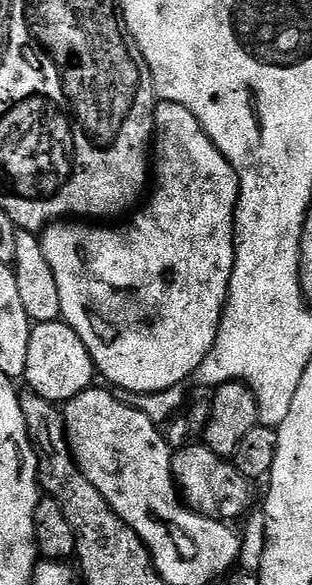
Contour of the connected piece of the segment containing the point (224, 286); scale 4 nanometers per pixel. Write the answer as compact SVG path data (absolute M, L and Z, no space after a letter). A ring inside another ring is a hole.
M159 102L154 108L154 138L152 140L152 191L154 187L154 196L150 199L150 204L133 216L131 223L126 223L123 227L114 227L118 225L78 225L82 227L73 227L73 222L58 221L41 232L42 248L44 257L48 257L48 265L52 265L52 273L56 273L56 285L60 288L60 309L62 310L62 319L87 346L88 353L94 362L95 372L107 379L111 388L119 387L125 391L132 392L133 395L147 395L157 391L167 391L173 387L185 384L185 379L197 372L200 361L208 357L208 349L216 341L216 333L220 329L222 320L222 311L226 308L226 299L230 295L230 278L234 268L234 210L238 207L238 178L232 169L232 165L216 149L216 145L208 137L184 109L184 105L175 103Z

